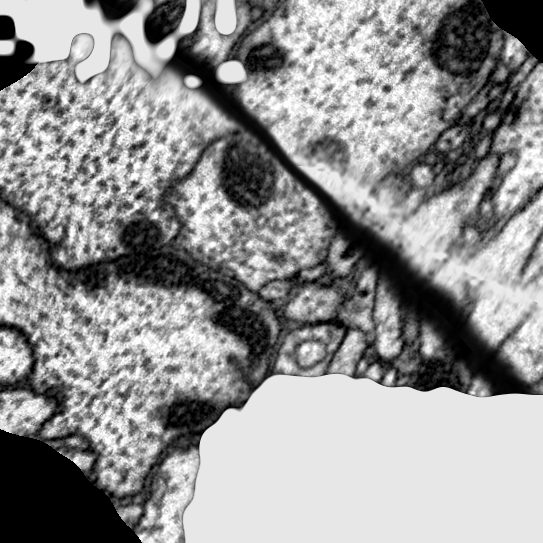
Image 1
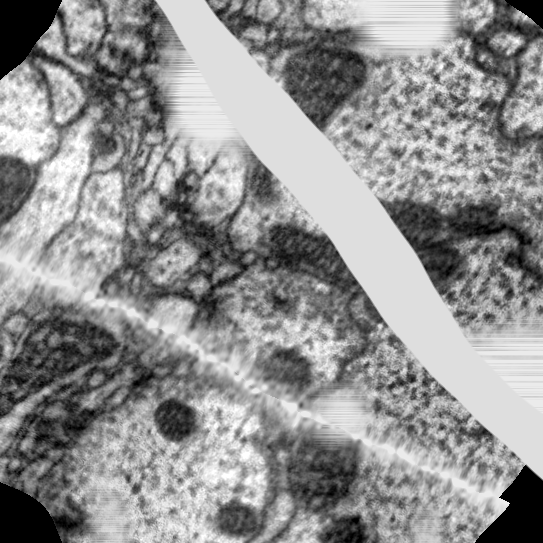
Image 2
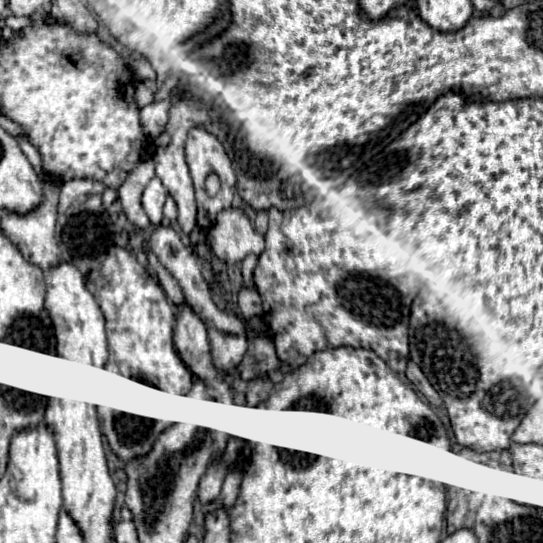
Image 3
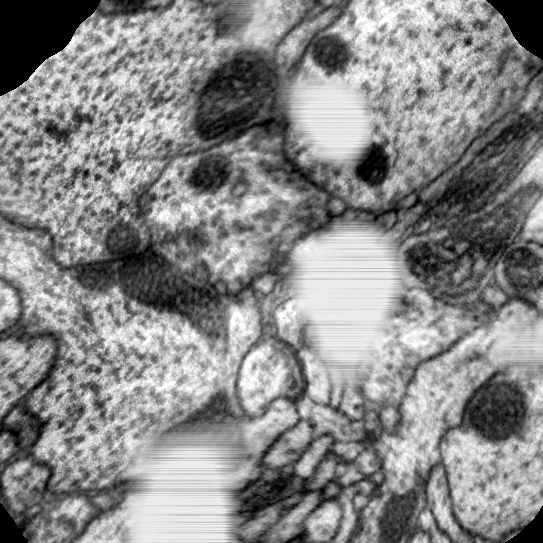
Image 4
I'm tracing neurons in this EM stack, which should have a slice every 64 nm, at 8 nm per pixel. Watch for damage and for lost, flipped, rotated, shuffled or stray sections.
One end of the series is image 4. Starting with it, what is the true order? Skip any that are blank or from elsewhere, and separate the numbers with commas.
4, 2, 3, 1

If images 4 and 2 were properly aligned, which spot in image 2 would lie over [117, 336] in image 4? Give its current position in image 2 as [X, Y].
[438, 161]

